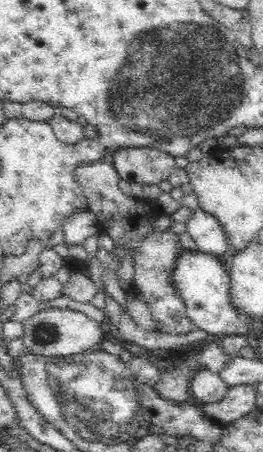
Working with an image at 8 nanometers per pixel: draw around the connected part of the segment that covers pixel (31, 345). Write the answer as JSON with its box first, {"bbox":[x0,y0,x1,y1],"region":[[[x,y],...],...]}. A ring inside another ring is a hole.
{"bbox":[23,308,103,357],"region":[[[46,308],[23,323],[23,346],[44,357],[69,357],[87,353],[103,342],[103,326],[77,310]]]}

